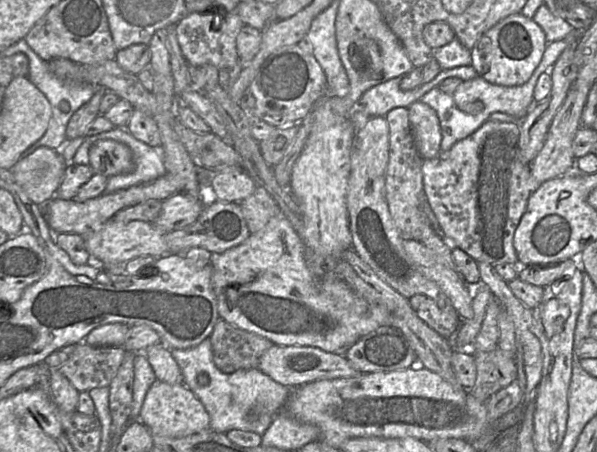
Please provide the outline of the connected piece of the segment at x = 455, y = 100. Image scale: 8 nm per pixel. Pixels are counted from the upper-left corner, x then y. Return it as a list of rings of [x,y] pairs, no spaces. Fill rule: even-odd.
[[[574,29],[573,32],[567,35],[563,40],[548,44],[540,64],[531,78],[523,85],[511,87],[495,85],[480,76],[476,76],[474,79],[461,83],[452,94],[444,93],[437,87],[426,93],[420,101],[429,105],[437,113],[442,132],[441,152],[450,150],[455,143],[473,134],[495,112],[507,113],[518,119],[523,119],[530,112],[533,105],[536,104],[533,96],[538,79],[543,73],[551,75],[551,69],[553,69],[560,54],[562,54],[566,47],[574,41],[580,33],[581,31]],[[478,102],[482,104],[480,113],[477,115],[468,114],[475,112],[474,108]]]

